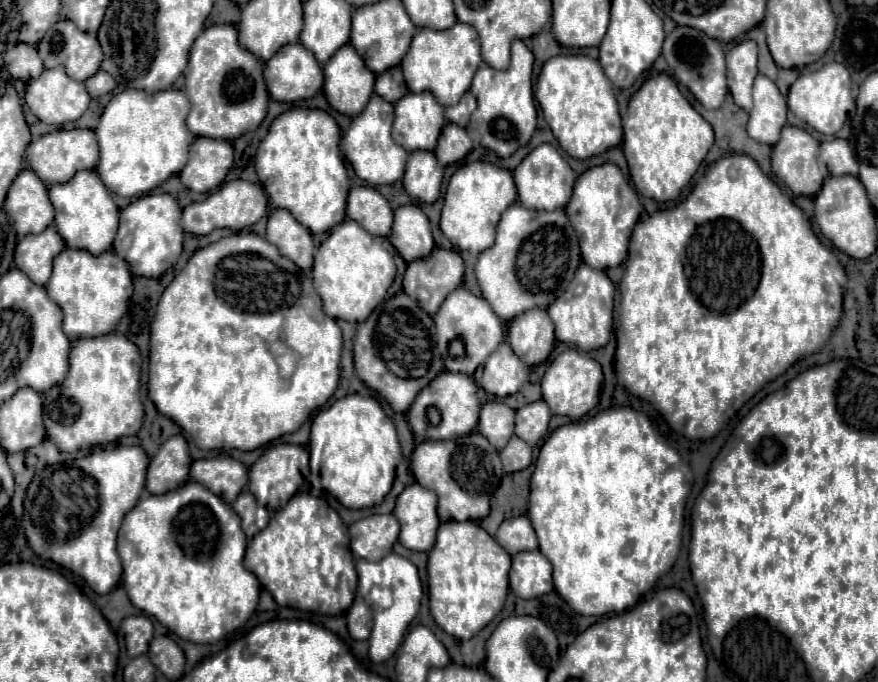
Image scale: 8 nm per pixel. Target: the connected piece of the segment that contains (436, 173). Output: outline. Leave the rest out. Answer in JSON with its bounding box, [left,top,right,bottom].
[403,151,443,203]

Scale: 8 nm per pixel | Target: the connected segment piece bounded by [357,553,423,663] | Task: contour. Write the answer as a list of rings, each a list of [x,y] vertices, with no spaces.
[[[389,553],[387,557],[383,557],[377,563],[357,563],[357,575],[359,575],[359,589],[357,591],[365,599],[367,599],[373,585],[387,587],[393,591],[393,605],[389,609],[375,613],[373,629],[369,635],[369,659],[373,663],[383,663],[389,657],[393,657],[393,653],[399,649],[409,623],[415,619],[419,605],[421,605],[421,597],[423,597],[423,583],[419,579],[417,567],[409,559],[405,559],[397,553]]]

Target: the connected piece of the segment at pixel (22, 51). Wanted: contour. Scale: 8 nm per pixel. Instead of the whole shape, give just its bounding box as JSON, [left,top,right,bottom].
[5,43,43,81]

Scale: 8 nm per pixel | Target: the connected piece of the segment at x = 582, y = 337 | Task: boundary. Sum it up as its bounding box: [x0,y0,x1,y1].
[547,263,615,351]

